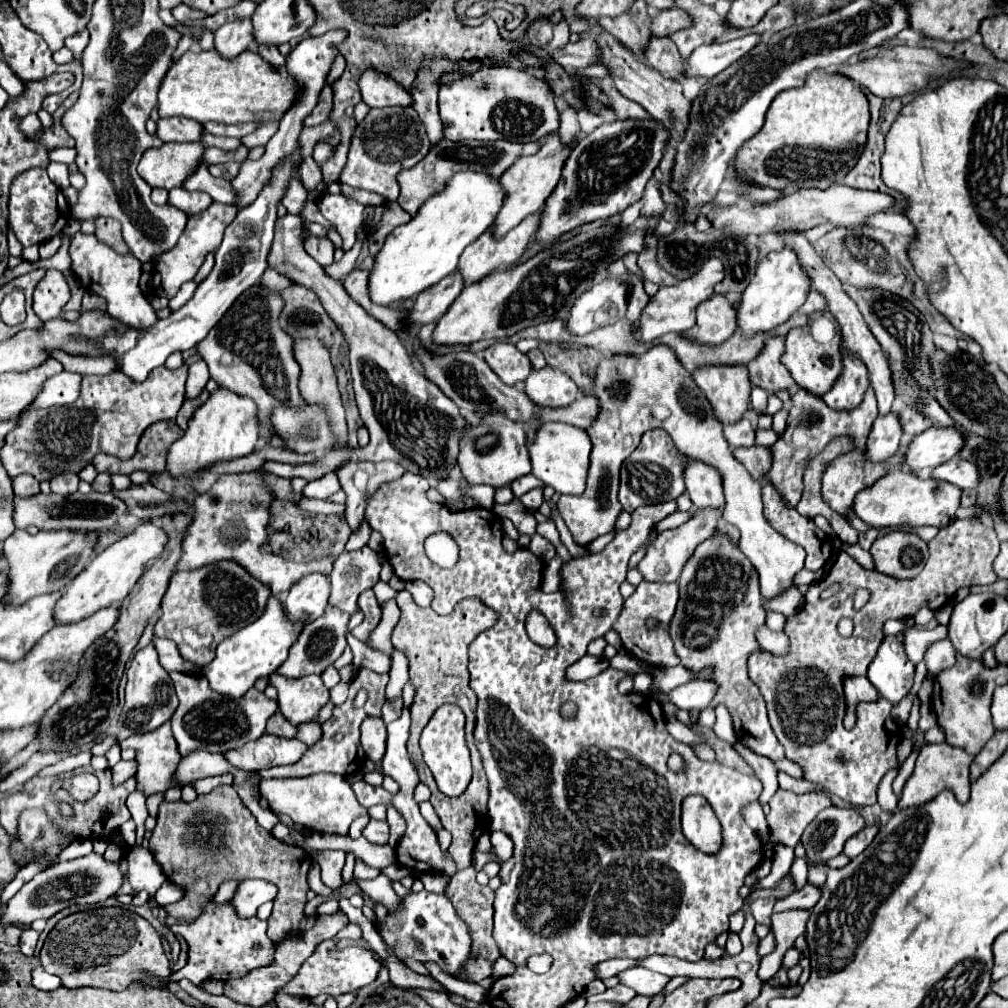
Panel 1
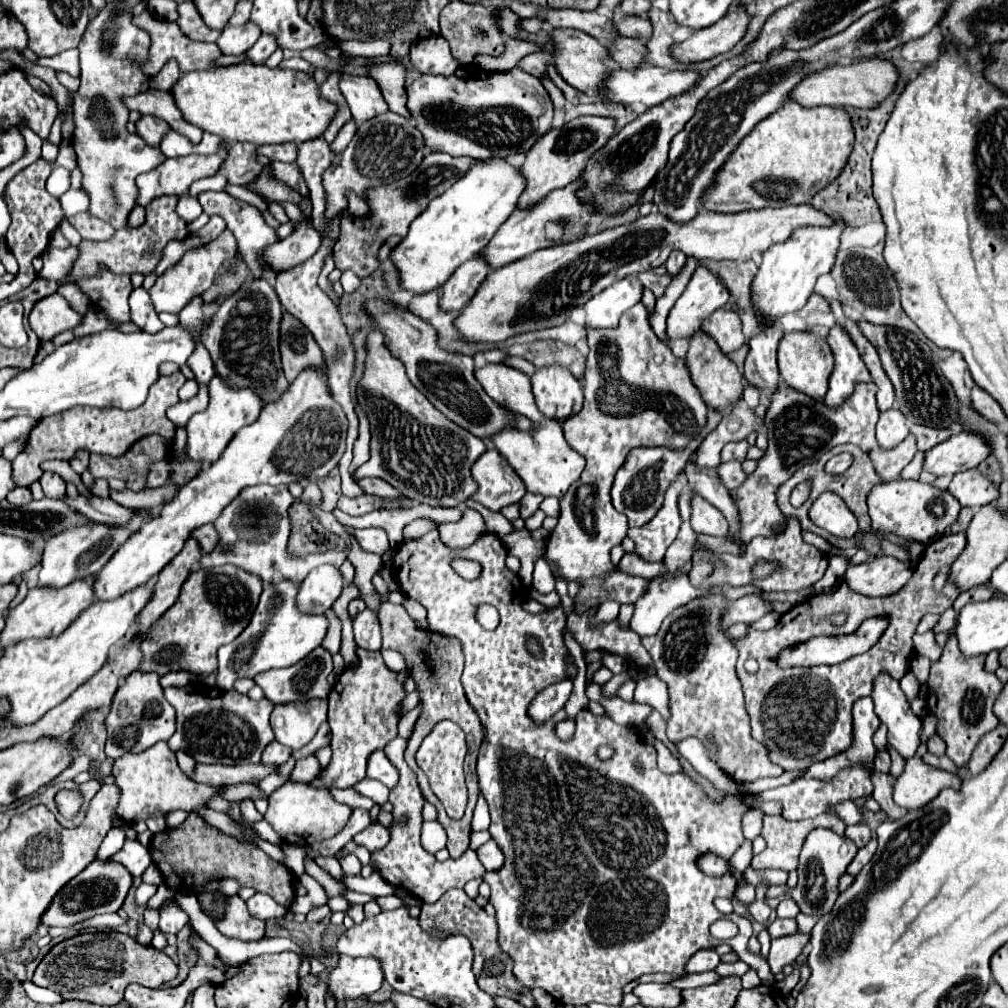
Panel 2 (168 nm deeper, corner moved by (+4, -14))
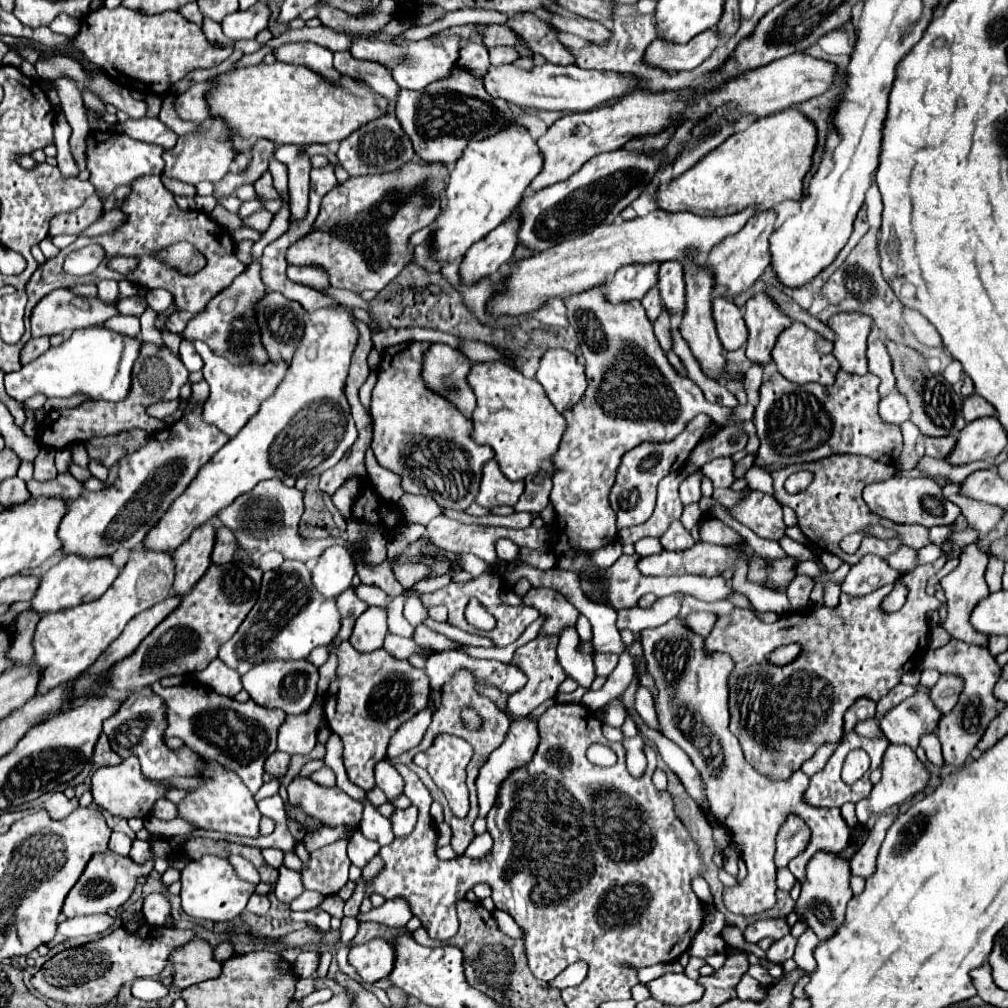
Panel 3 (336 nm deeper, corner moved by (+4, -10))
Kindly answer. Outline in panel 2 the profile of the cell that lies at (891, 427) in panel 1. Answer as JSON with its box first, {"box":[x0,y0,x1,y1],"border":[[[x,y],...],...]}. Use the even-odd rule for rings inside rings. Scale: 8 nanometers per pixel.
{"box":[877,409,909,449],"border":[[[889,409],[879,415],[877,423],[877,441],[883,449],[897,447],[905,437],[909,435],[909,429],[905,425],[905,417],[897,409]]]}

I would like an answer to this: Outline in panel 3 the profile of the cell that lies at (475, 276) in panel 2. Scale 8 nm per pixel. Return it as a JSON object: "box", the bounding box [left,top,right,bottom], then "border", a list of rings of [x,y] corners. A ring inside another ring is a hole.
{"box":[461,207,521,285],"border":[[[515,207],[511,217],[505,223],[489,231],[485,239],[473,243],[461,263],[463,283],[471,285],[481,277],[489,277],[499,269],[499,265],[507,263],[517,247],[519,227],[521,227],[521,213],[519,213],[519,207]]]}

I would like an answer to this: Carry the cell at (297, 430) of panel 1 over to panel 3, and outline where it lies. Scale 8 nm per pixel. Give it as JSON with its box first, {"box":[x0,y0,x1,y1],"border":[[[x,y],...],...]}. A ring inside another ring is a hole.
{"box":[143,305,359,551],"border":[[[345,305],[321,307],[305,315],[305,333],[299,341],[291,365],[259,413],[201,467],[201,475],[189,491],[169,507],[165,519],[149,531],[143,547],[153,551],[173,551],[201,523],[213,519],[239,495],[251,491],[259,481],[283,477],[313,477],[337,465],[357,441],[357,429],[345,399],[343,387],[349,361],[357,347],[359,331]]]}

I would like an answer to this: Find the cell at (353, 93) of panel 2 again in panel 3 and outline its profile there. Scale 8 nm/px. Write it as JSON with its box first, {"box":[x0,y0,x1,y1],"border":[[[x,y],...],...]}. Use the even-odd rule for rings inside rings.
{"box":[273,43,337,79],"border":[[[285,43],[277,49],[273,49],[273,55],[277,61],[293,63],[293,65],[305,65],[327,79],[337,79],[337,71],[333,71],[333,53],[321,45],[315,43]]]}

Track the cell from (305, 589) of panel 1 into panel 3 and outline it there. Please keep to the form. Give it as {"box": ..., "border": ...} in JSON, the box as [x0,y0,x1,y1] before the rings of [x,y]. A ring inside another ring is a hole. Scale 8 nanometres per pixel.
{"box":[313,545,355,597],"border":[[[331,545],[323,551],[313,569],[313,585],[323,595],[337,597],[351,585],[353,575],[355,567],[351,551],[343,545]]]}

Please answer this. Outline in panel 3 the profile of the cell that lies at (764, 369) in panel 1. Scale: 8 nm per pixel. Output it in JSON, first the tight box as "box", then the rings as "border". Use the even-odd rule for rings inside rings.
{"box":[745,293,791,363],"border":[[[757,293],[745,305],[745,323],[749,329],[747,357],[753,363],[771,363],[771,349],[775,347],[777,335],[791,325],[791,319],[769,295]]]}

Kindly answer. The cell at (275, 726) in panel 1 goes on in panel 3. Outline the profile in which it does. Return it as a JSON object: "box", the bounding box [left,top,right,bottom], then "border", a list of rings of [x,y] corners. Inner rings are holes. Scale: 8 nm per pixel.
{"box":[265,751,289,779],"border":[[[275,751],[273,755],[269,755],[269,759],[265,761],[265,773],[269,773],[275,779],[281,779],[287,769],[289,769],[289,755],[285,755],[283,751]]]}

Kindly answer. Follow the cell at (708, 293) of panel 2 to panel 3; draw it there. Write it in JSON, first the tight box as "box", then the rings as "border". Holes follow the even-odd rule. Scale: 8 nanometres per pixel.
{"box":[705,211,777,297],"border":[[[761,211],[753,215],[739,233],[725,237],[721,243],[713,247],[713,251],[709,251],[705,263],[709,263],[709,267],[713,267],[715,271],[715,285],[727,285],[731,297],[749,289],[771,265],[769,237],[775,231],[775,219],[777,219],[775,211]]]}

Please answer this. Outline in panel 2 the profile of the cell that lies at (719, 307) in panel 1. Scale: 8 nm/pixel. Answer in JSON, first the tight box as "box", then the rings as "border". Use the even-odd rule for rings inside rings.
{"box":[701,307,743,353],"border":[[[721,307],[701,323],[701,331],[715,339],[723,353],[731,353],[743,345],[741,319],[731,307]]]}

